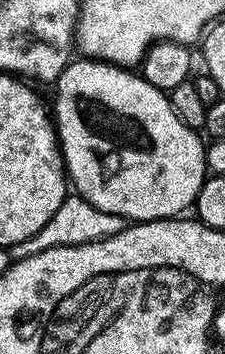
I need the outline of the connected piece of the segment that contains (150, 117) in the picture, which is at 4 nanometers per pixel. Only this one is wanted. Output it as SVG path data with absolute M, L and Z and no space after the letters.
M88 58L74 59L59 74L55 82L53 92L53 108L51 104L51 120L55 125L55 135L61 150L63 167L67 173L68 183L72 191L78 196L82 196L91 206L103 210L107 214L119 214L126 222L144 222L147 220L172 220L194 207L197 202L197 195L207 179L207 169L205 167L206 141L201 141L198 129L189 128L179 118L177 111L173 109L172 99L166 93L161 92L151 82L147 82L145 77L136 71L121 68L117 64L106 64L104 60L90 60Z

